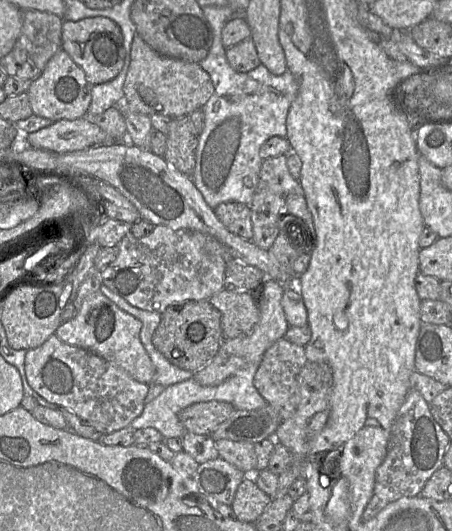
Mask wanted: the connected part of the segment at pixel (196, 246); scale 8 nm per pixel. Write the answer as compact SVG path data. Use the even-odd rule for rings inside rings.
M156 225L150 234L141 238L127 233L118 247L116 259L97 273L105 286L142 310L162 314L173 303L209 300L226 288L225 250L222 243L211 236Z

